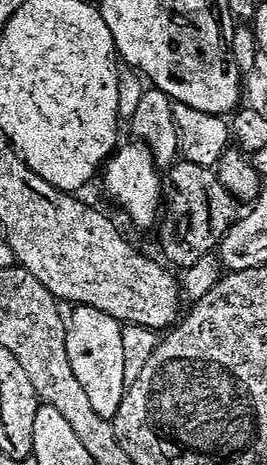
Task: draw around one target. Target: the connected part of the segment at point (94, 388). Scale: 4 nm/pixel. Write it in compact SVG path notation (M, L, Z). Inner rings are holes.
M75 306L67 322L67 351L69 364L81 388L97 411L97 416L114 420L127 394L125 380L124 323L92 306Z

